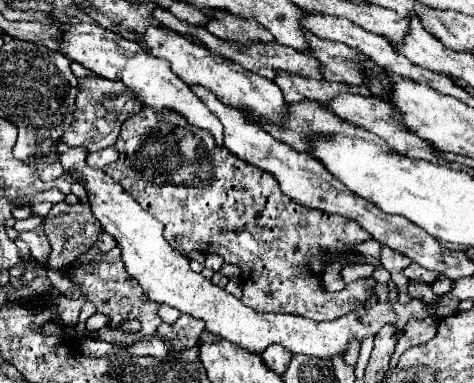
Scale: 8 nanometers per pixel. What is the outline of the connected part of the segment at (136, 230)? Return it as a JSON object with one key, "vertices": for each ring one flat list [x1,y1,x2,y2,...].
{"vertices":[[44,140,38,154,44,154,48,160,58,154,60,164,68,172,70,168,78,170,86,182,86,192,90,198,90,206,98,222,102,224,102,230,112,234,118,242,118,248,122,250,122,260,126,266,126,272,134,276,140,286,144,288,148,300,158,304,168,304,180,312,186,312,194,318,202,318,206,322,206,330,240,346,254,354,262,354,264,348,270,344,280,344,282,348,288,348,292,354,306,354,306,356,318,356,318,358,334,358,338,354,344,354,350,338,354,336,358,342,366,338,368,332,380,332,384,324,391,324,400,329,400,336,404,334,404,326,410,318,424,320,428,316,434,316,442,298,438,296,434,302,424,304,420,298,412,298,408,304,400,302,376,304,372,308,358,308,356,312,350,312,338,320,332,322,314,322,304,316,294,314,260,314,248,306,242,304,242,300,234,298,226,290,214,286,210,280,206,280,202,274,196,274,188,266,188,258,170,248,170,244,162,236,164,224,160,224,154,216,144,212,132,196,128,196,120,184,116,184,108,174,102,170,94,170,86,166,86,150,84,148,72,148,66,144,54,146,50,140]]}

